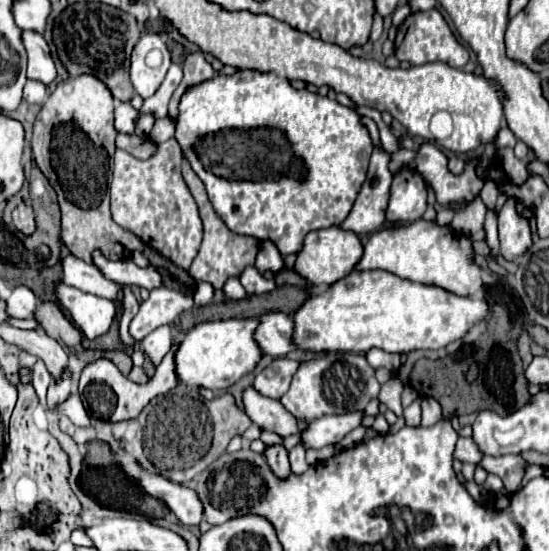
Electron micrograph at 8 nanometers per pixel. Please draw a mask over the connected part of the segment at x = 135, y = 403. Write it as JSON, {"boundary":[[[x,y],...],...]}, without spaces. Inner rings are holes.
{"boundary":[[[179,341],[173,343],[173,351],[169,351],[163,358],[159,366],[156,367],[155,377],[151,377],[149,383],[139,385],[129,381],[113,361],[101,357],[93,363],[89,363],[79,379],[79,395],[83,399],[83,403],[87,405],[87,411],[91,415],[93,421],[103,421],[103,423],[119,423],[119,421],[127,421],[127,419],[135,419],[141,409],[157,395],[163,395],[177,387],[181,381],[177,377],[175,371],[175,353],[179,349]]]}

